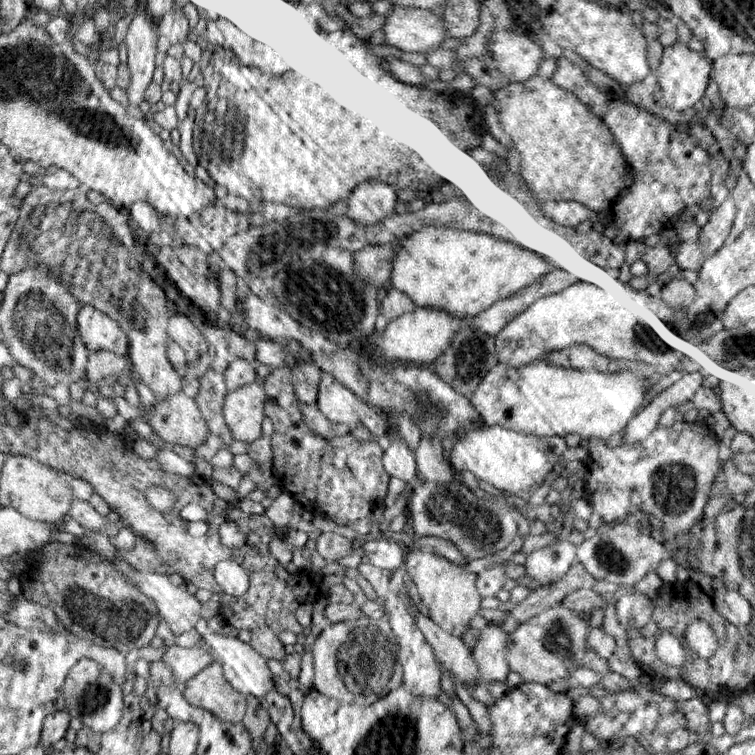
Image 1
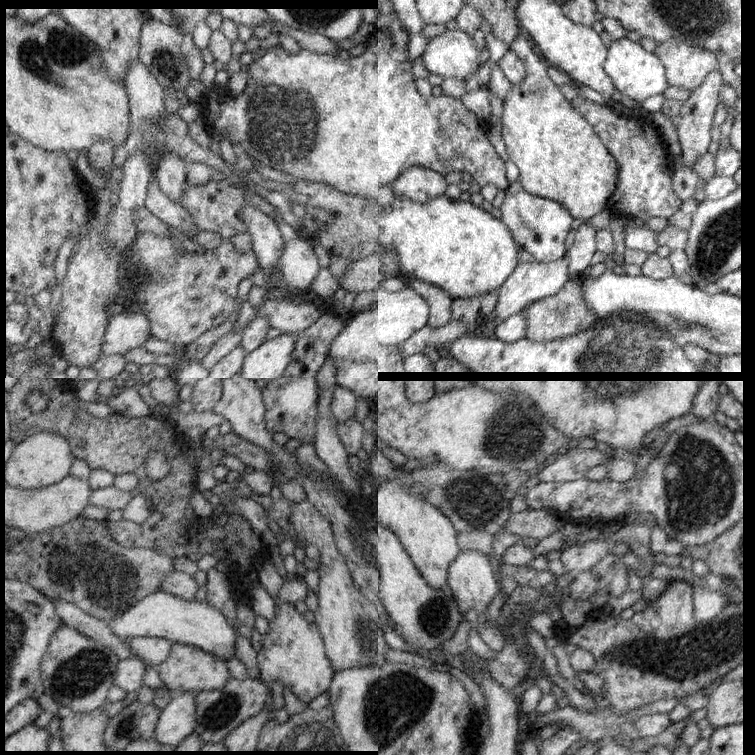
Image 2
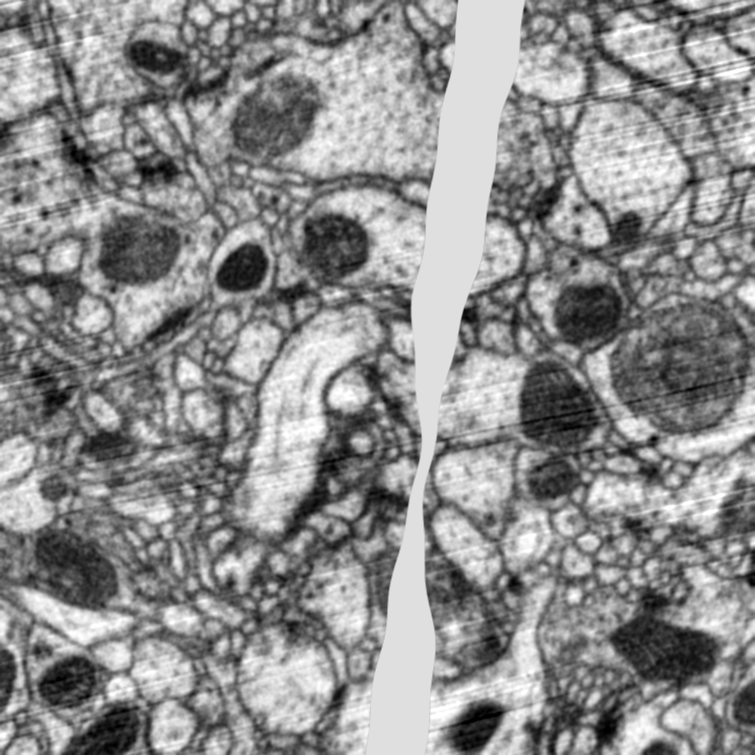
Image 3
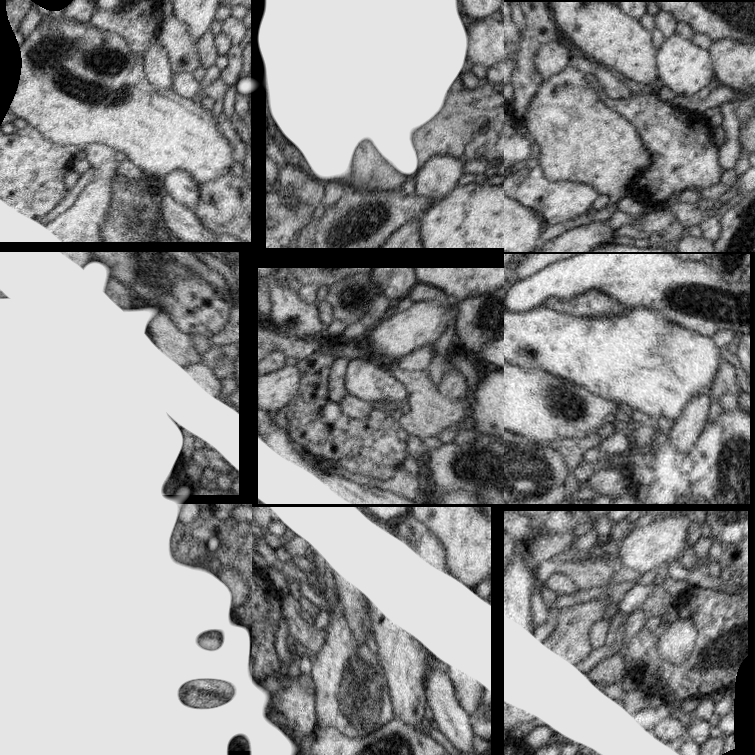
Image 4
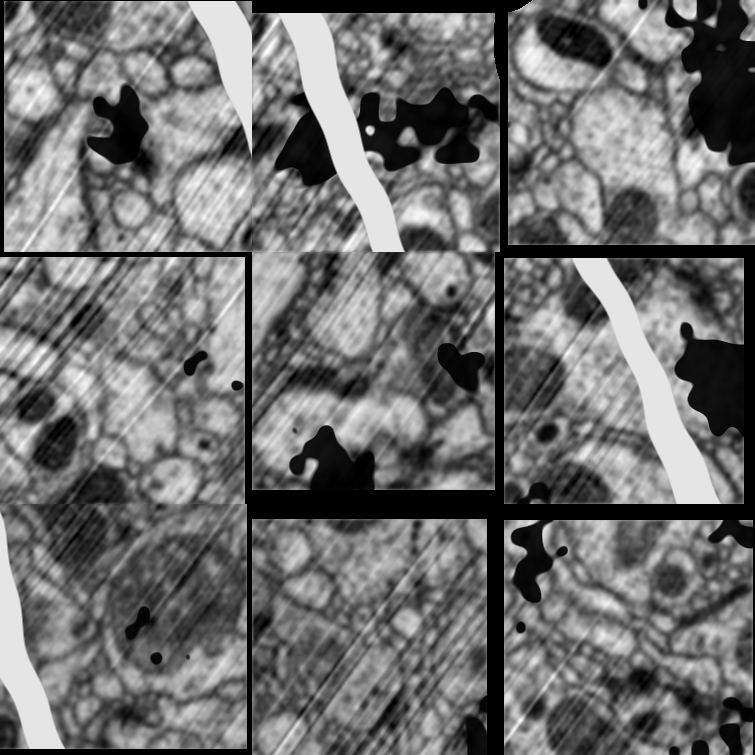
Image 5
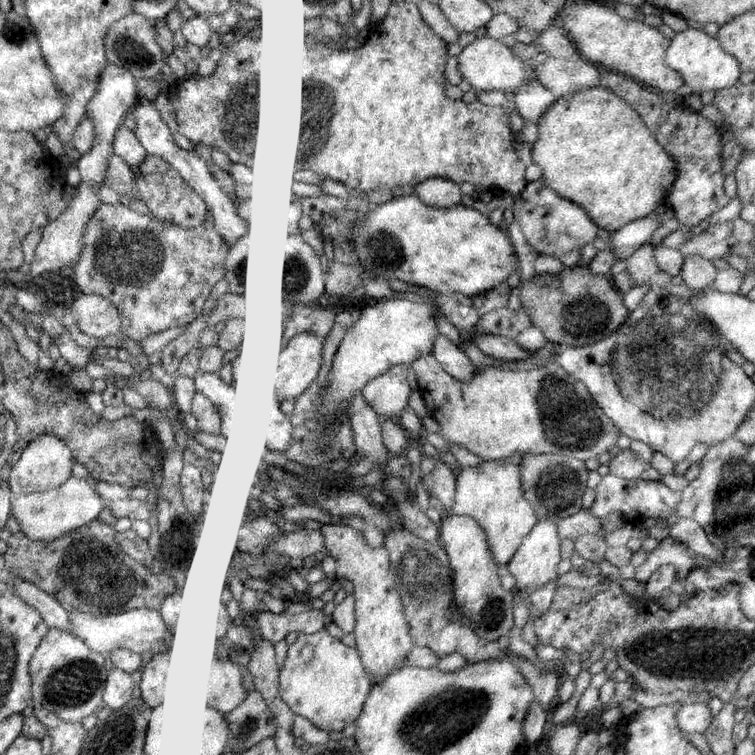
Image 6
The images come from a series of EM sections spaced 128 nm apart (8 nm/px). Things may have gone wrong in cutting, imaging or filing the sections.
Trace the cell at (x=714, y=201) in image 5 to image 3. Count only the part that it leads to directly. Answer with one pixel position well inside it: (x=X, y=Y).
(x=712, y=174)

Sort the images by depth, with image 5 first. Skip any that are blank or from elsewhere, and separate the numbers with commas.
5, 3, 6, 2, 4, 1

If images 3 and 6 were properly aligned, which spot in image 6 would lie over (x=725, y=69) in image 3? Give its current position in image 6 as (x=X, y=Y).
(x=717, y=68)

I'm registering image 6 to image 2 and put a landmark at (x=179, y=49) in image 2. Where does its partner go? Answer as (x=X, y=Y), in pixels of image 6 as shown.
(x=143, y=38)

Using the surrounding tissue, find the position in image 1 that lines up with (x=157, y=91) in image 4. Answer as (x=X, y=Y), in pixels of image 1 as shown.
(x=116, y=117)

